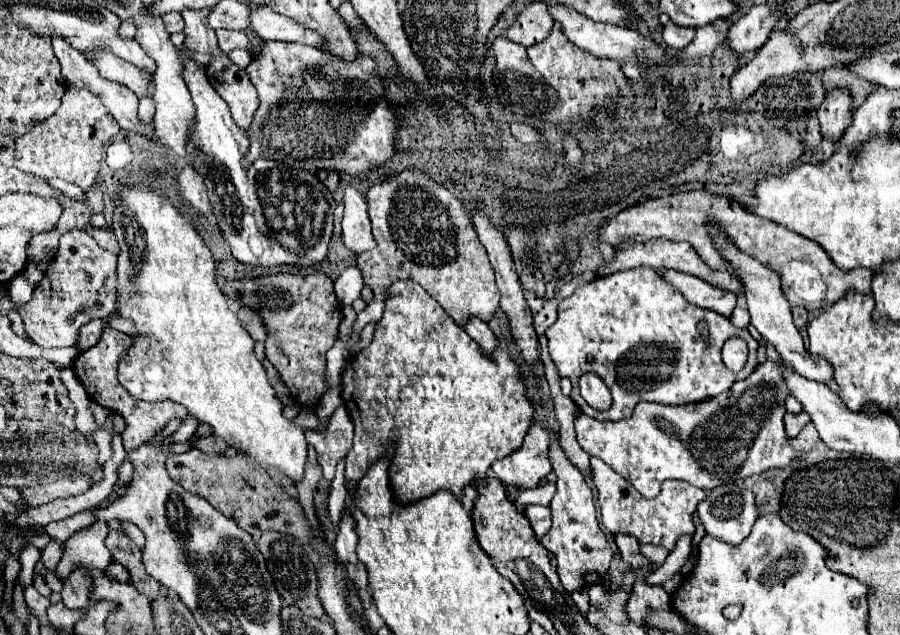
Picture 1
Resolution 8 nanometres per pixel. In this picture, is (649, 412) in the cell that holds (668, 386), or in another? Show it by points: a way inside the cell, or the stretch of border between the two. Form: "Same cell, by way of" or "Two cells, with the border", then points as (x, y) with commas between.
Two cells, with the border (611, 421), (628, 419), (633, 414), (637, 403), (641, 401), (679, 406), (698, 403), (706, 399)

